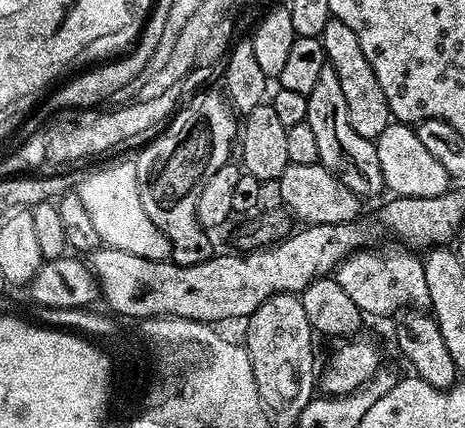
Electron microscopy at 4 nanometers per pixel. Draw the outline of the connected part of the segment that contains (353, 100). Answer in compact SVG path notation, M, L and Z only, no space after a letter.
M331 17L328 25L324 25L320 38L324 45L326 62L340 80L344 102L348 104L348 121L352 121L352 129L356 129L360 137L377 141L380 133L384 133L386 126L392 122L392 116L388 109L388 101L384 97L384 89L380 89L376 73L372 73L372 65L368 65L368 57L364 57L356 33L352 33L352 29L344 25L344 21Z

